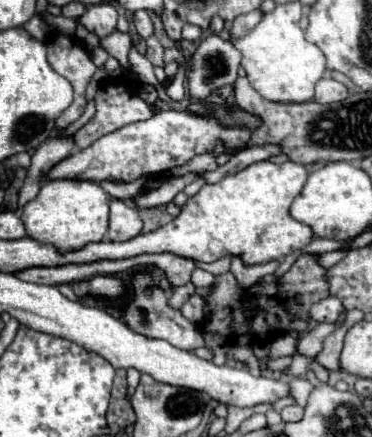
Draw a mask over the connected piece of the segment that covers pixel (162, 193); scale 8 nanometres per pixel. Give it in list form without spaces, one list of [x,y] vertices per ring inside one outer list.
[[[187,173],[183,177],[171,177],[167,183],[163,183],[159,189],[155,189],[151,195],[139,195],[135,197],[135,203],[141,209],[149,209],[149,207],[159,207],[159,205],[167,205],[173,201],[173,197],[183,191],[189,183],[193,183],[199,177],[199,173]]]

